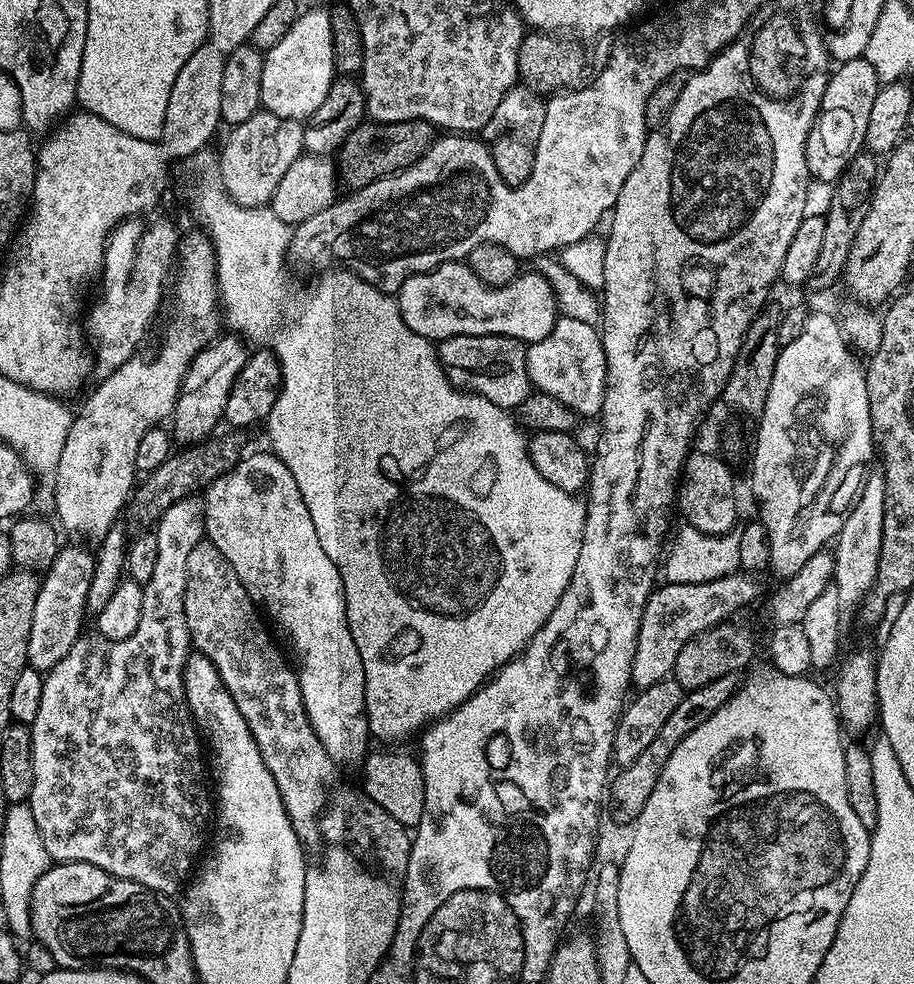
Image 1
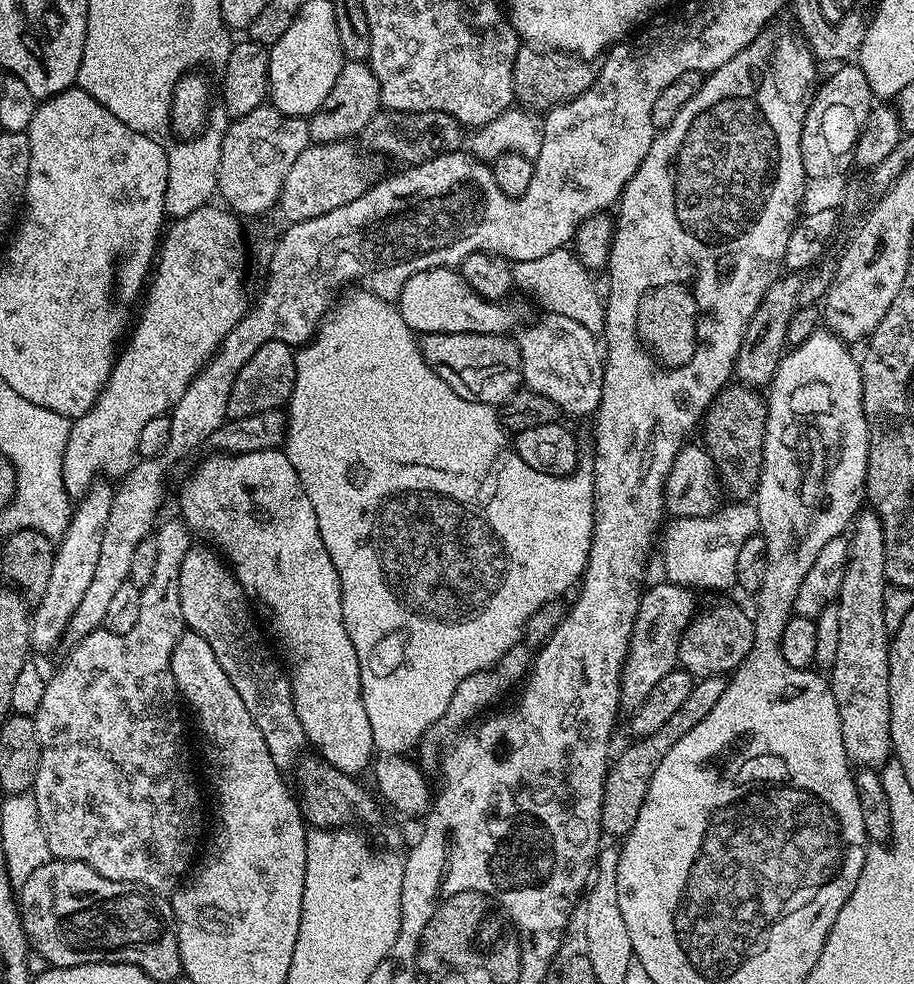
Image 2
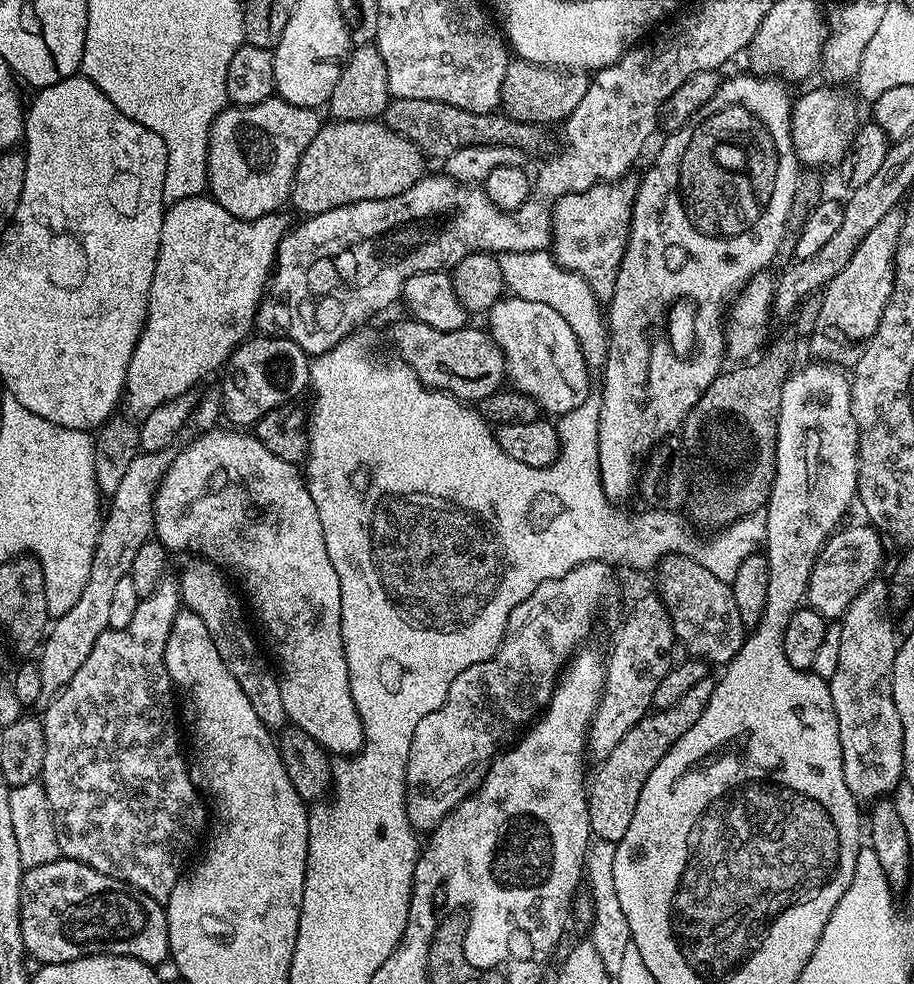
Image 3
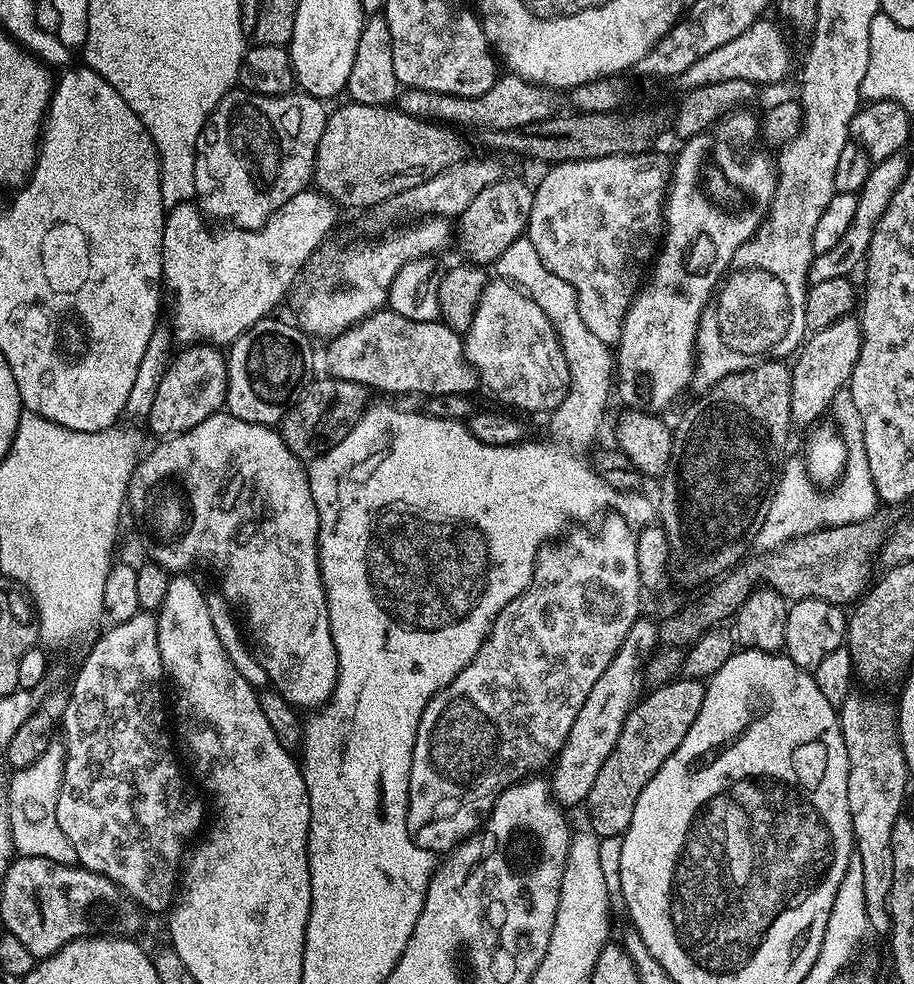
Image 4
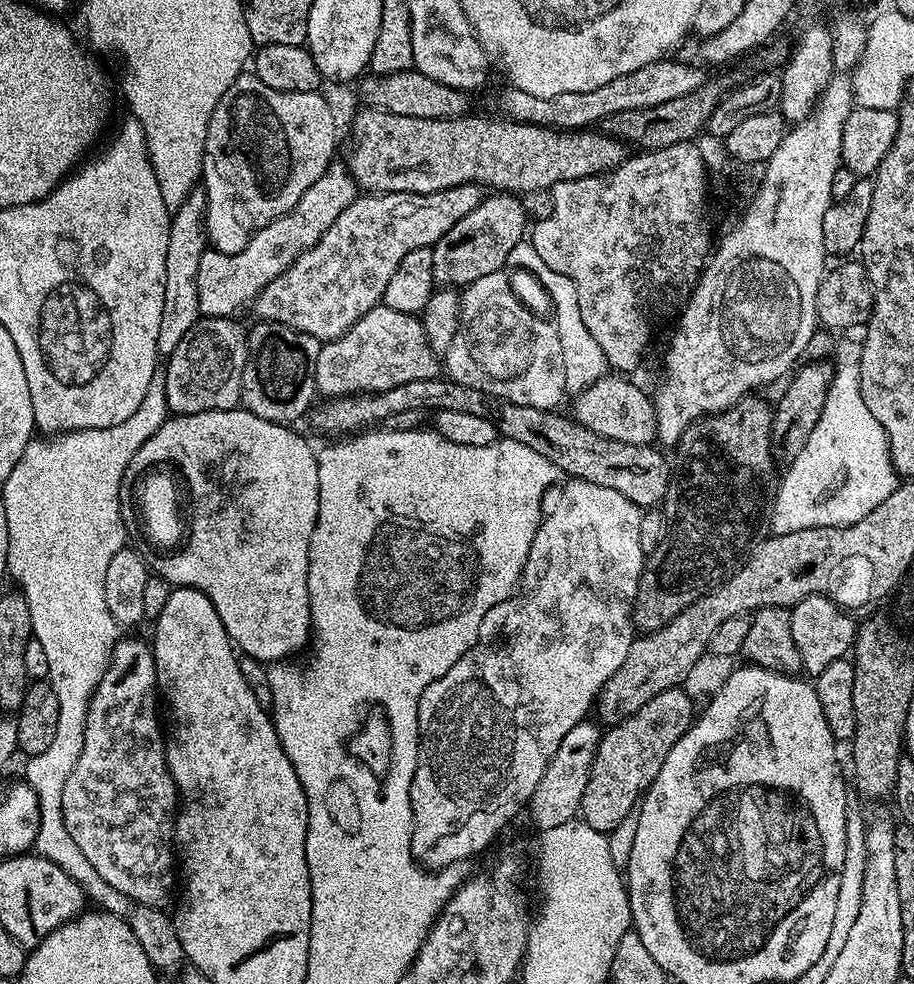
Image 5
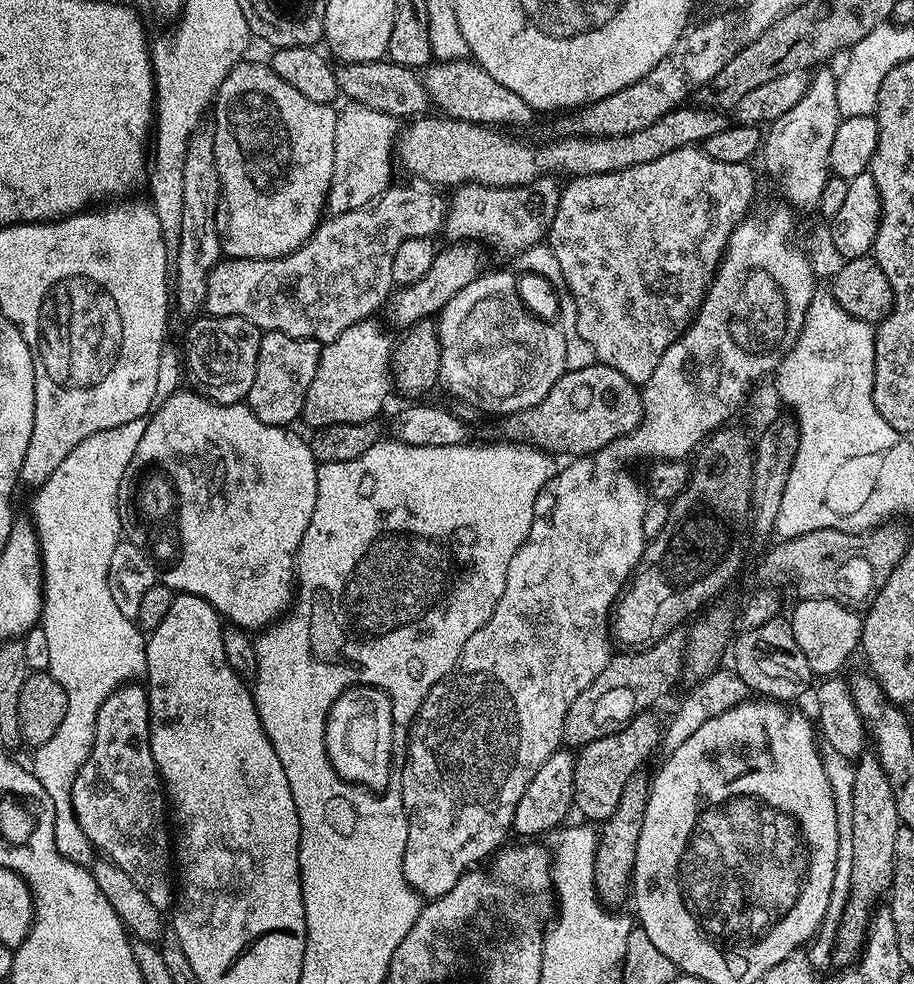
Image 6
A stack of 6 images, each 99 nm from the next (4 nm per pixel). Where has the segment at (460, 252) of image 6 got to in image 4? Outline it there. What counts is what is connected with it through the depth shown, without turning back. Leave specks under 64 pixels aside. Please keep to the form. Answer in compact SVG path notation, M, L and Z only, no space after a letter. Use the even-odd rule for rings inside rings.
M493 179L491 184L466 206L466 210L458 217L458 244L465 261L481 266L495 265L500 259L502 250L521 239L528 231L530 210L534 206L534 188L524 180Z

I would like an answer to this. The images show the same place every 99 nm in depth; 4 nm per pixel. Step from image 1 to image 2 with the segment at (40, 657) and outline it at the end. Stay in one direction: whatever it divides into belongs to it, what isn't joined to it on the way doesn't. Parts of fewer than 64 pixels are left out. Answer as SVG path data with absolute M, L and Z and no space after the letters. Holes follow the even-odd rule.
M97 478L79 497L72 513L72 521L68 529L55 545L50 570L50 582L46 582L46 590L38 598L40 606L31 613L32 626L31 647L50 648L61 639L68 625L70 614L82 602L90 581L94 579L94 570L98 563L98 554L102 550L102 530L106 530L106 518L110 518L110 506L114 502L115 487L107 484L104 478Z

